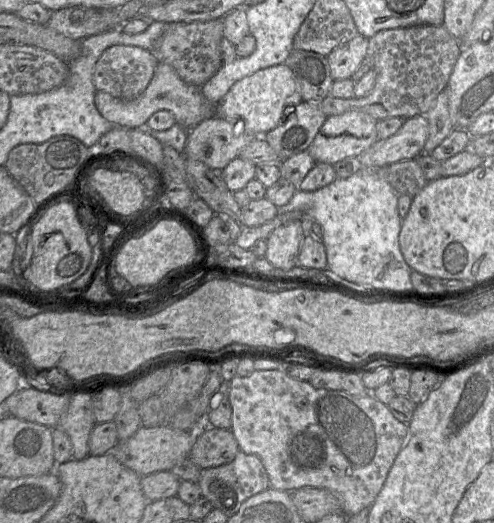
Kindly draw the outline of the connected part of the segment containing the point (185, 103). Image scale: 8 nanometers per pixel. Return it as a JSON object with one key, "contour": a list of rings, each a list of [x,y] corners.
{"contour":[[[163,62],[158,63],[149,85],[139,97],[125,101],[108,93],[96,91],[94,102],[106,120],[125,128],[143,128],[153,113],[167,110],[174,115],[175,121],[187,130],[214,115],[216,105],[211,104],[203,96],[200,87],[184,82],[172,66]]]}

